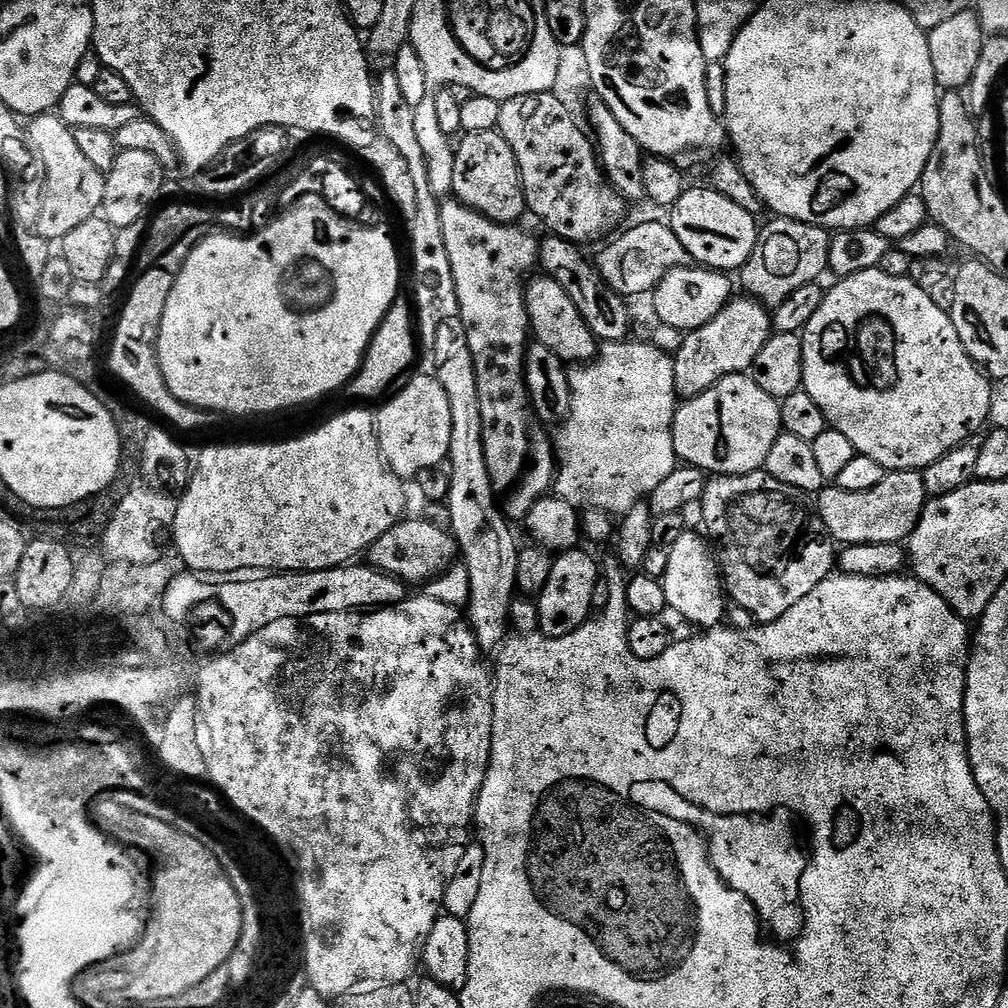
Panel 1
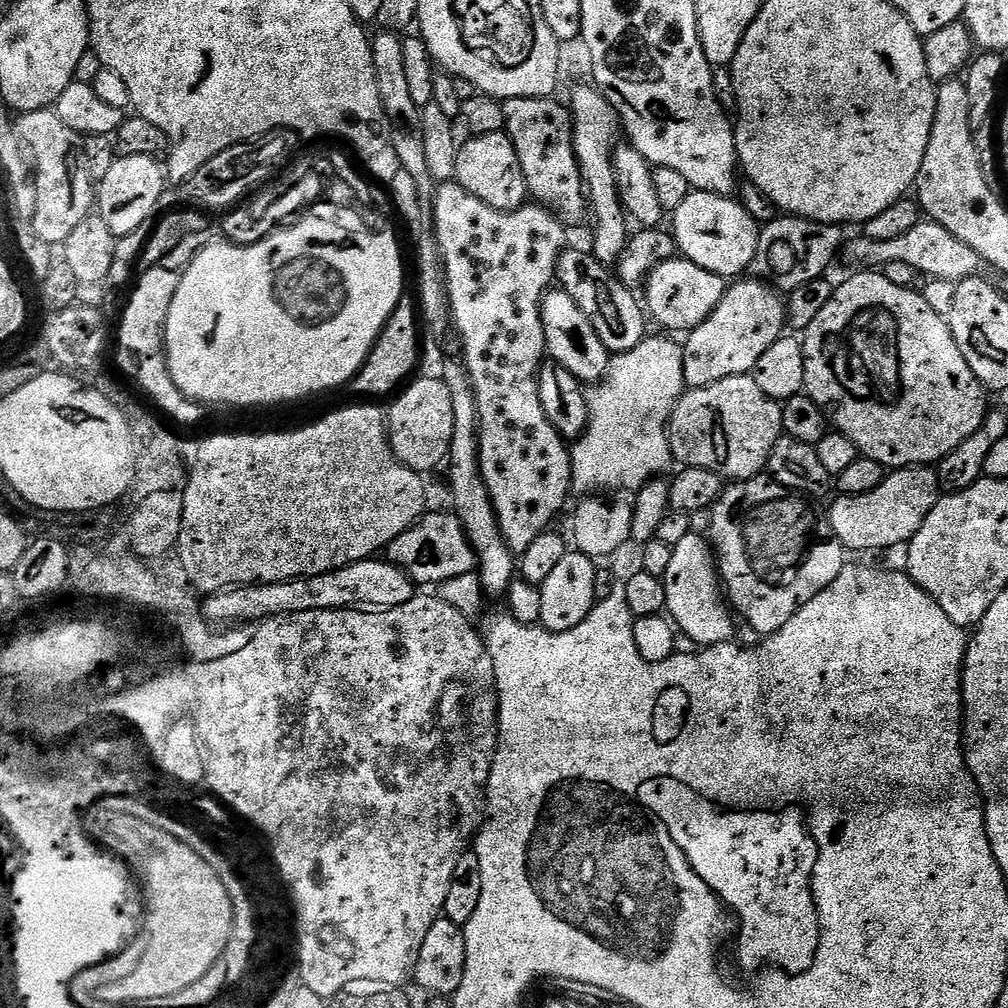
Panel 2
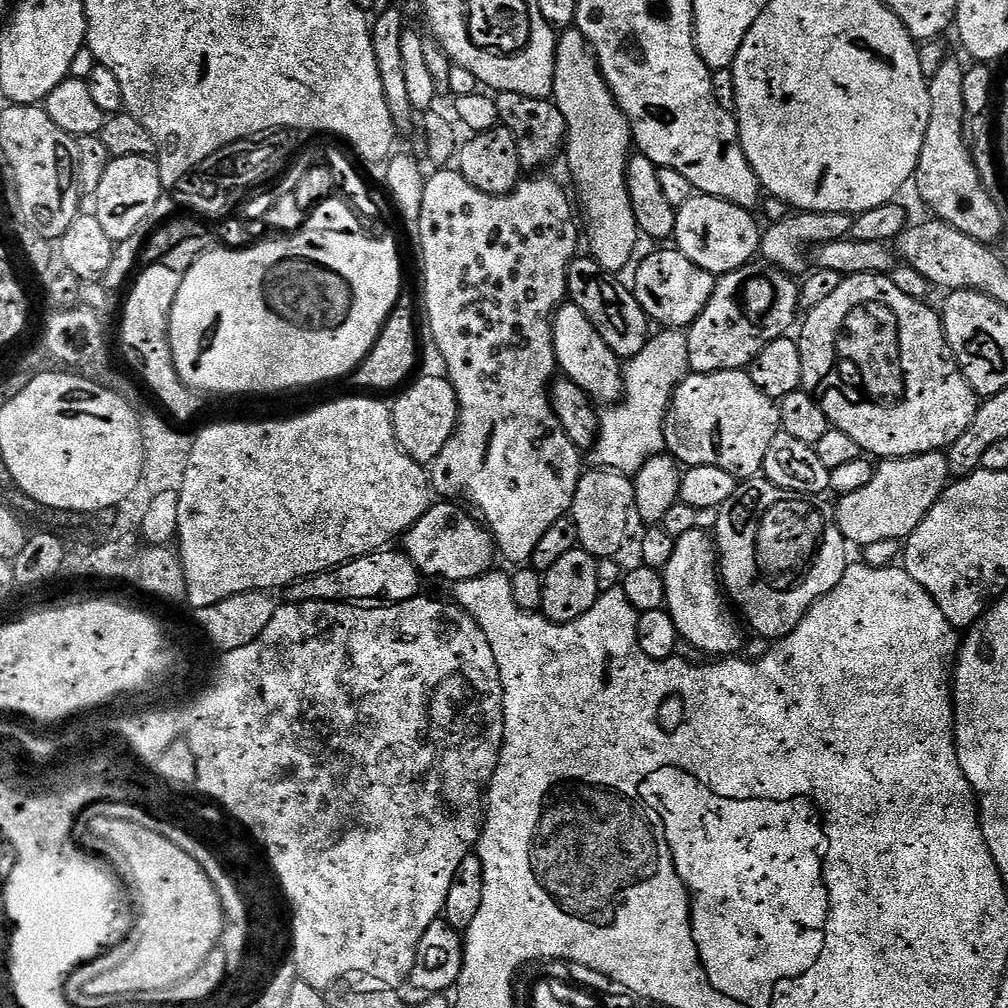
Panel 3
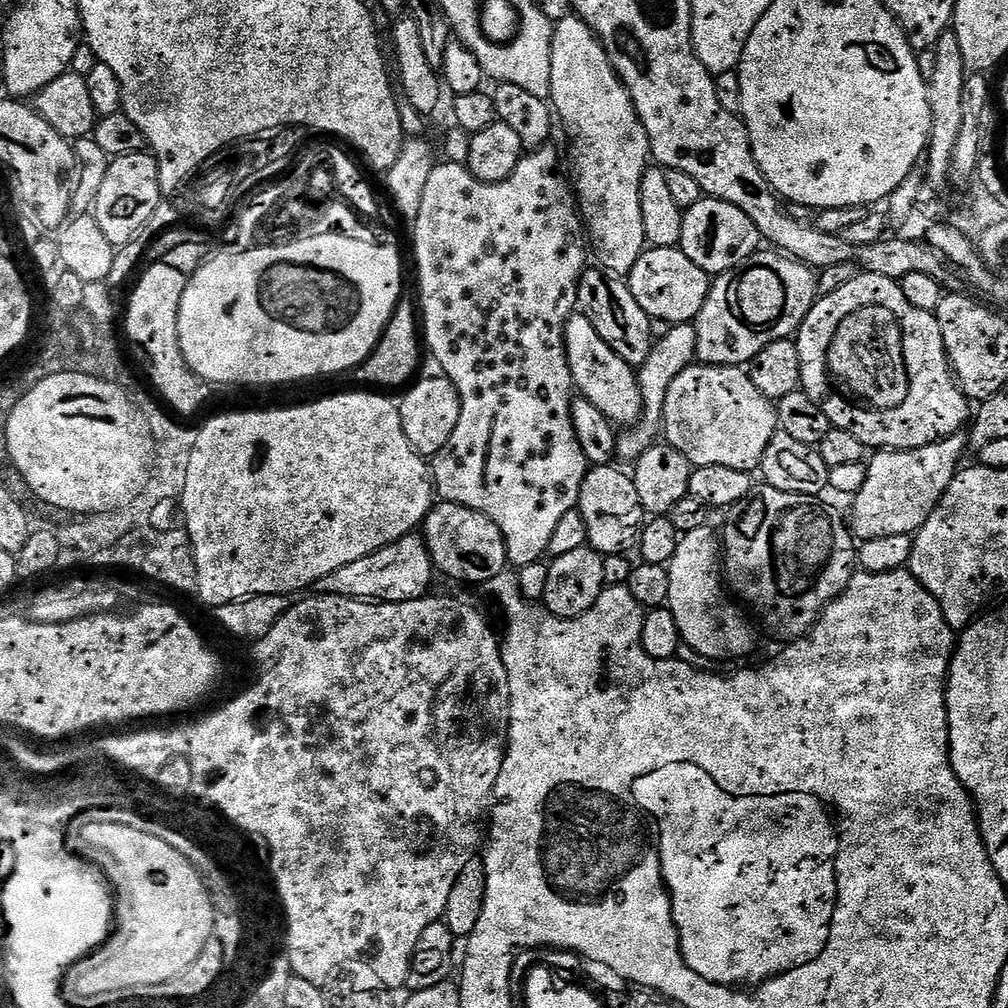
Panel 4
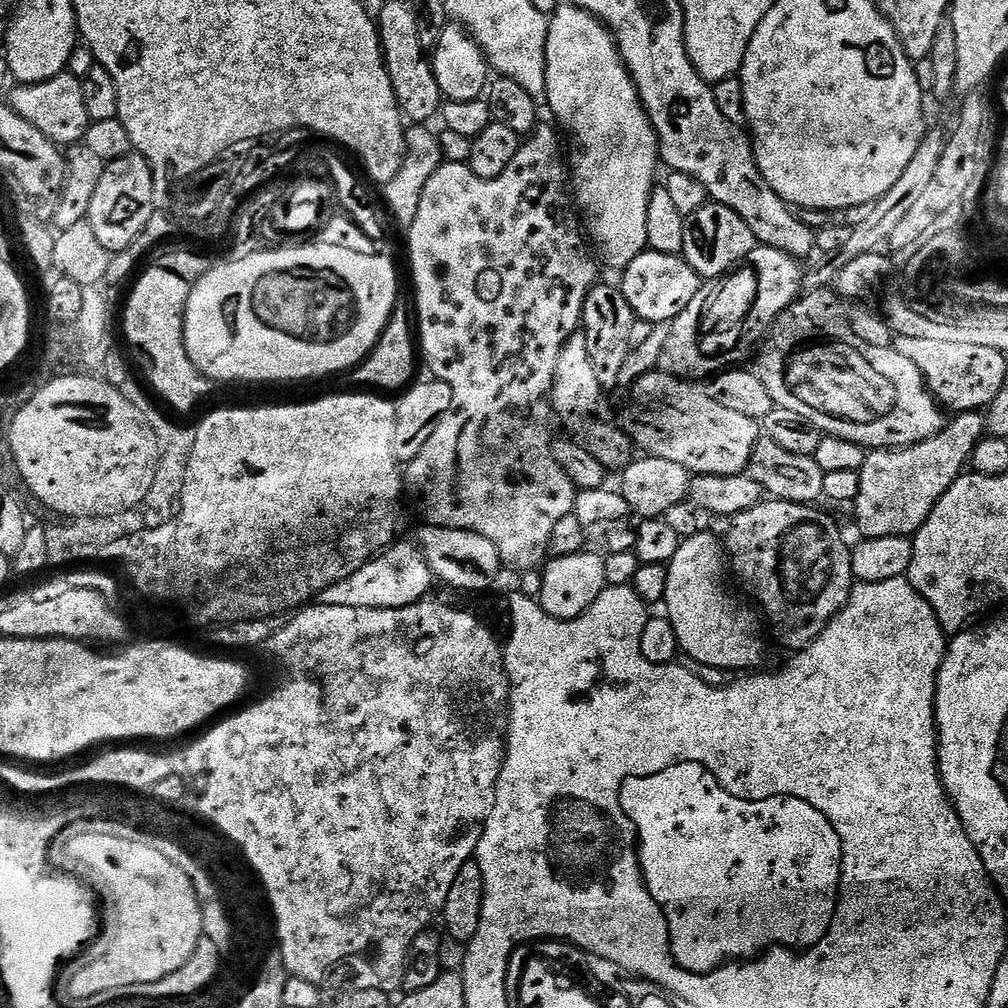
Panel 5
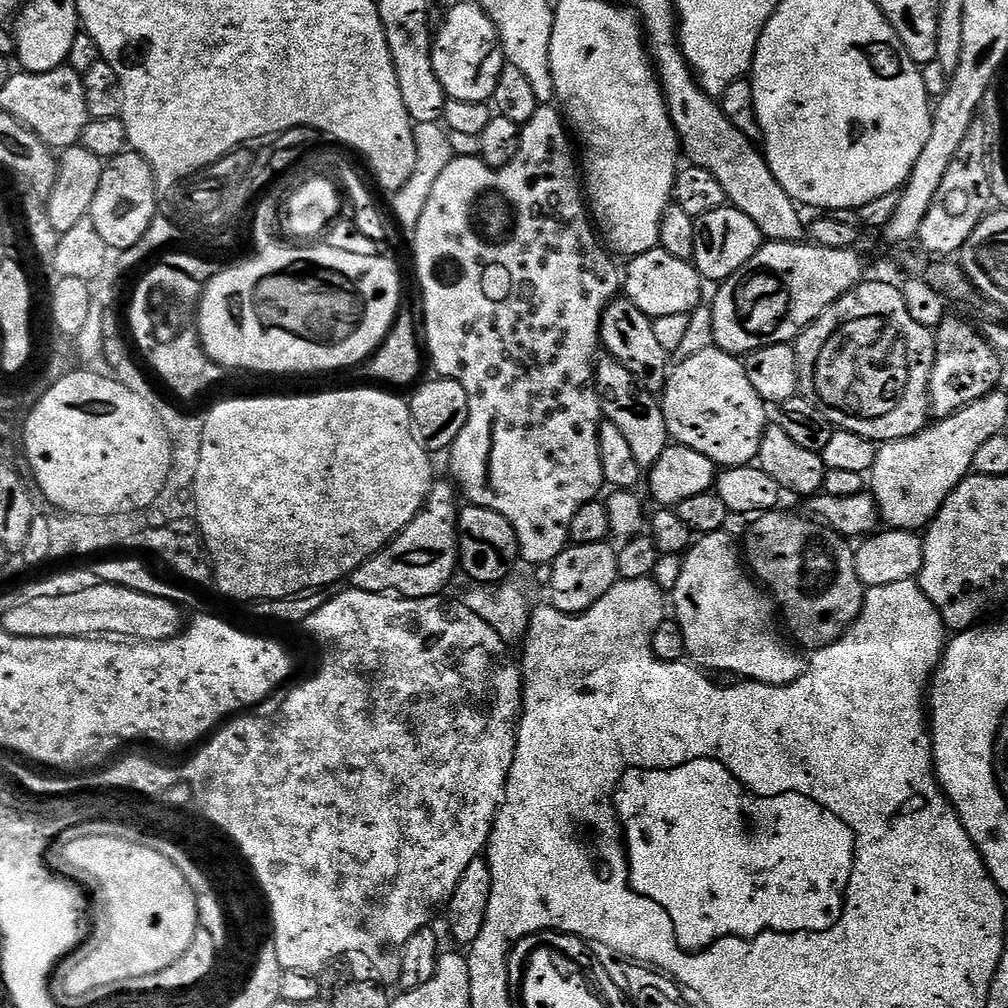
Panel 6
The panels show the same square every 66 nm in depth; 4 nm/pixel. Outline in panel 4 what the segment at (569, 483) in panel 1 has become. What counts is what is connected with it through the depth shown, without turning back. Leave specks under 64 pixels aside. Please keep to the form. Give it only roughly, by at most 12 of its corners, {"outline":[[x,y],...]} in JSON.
{"outline":[[674,324],[638,379],[644,414],[616,441],[635,462],[662,428],[670,382],[696,360],[696,325]]}

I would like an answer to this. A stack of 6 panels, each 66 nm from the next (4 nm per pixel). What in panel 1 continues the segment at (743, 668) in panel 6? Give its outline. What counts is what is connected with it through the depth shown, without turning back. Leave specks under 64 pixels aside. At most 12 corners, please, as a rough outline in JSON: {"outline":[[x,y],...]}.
{"outline":[[709,541],[668,549],[668,608],[697,629],[723,621],[726,589]]}

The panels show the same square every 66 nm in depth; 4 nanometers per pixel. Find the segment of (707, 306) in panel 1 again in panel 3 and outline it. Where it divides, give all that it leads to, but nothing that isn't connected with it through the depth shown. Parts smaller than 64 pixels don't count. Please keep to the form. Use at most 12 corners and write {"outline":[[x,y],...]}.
{"outline":[[675,247],[637,263],[636,301],[665,329],[702,314],[717,277]]}

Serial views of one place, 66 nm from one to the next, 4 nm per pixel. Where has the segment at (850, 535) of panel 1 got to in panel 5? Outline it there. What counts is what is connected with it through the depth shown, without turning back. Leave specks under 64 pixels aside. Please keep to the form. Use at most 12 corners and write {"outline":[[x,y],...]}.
{"outline":[[953,415],[877,448],[854,501],[867,539],[915,537],[986,435]]}

